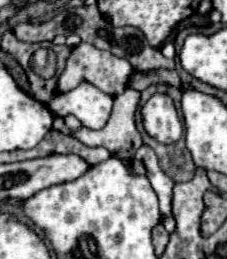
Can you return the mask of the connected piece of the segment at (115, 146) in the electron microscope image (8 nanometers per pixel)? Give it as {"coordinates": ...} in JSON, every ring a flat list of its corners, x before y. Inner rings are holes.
{"coordinates":[[125,88,123,94,115,96,115,106,109,118,109,124,101,130,91,128,79,128,71,130,65,126,63,118,55,118,53,128,77,138,85,146,103,146,107,148,115,158,131,160,137,146,141,148,141,134,135,128,135,112,139,106,139,92,133,88]]}

